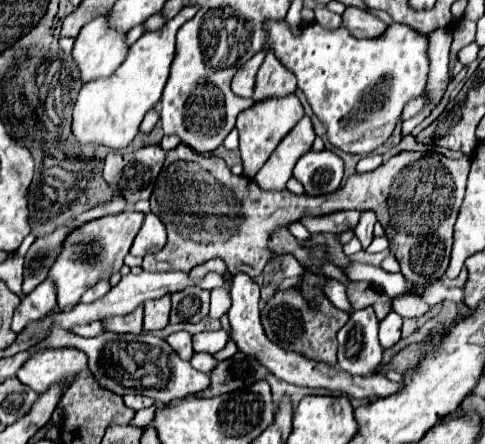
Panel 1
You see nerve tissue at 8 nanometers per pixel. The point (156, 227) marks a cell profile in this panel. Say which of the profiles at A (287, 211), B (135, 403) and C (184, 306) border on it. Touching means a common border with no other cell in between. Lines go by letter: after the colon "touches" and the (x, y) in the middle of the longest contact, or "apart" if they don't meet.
A: touches (166, 237)
B: apart
C: apart

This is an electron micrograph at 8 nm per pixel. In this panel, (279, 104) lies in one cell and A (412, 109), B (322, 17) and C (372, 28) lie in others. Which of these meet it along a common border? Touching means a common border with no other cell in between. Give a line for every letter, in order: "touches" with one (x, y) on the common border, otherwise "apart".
A: apart
B: apart
C: apart

